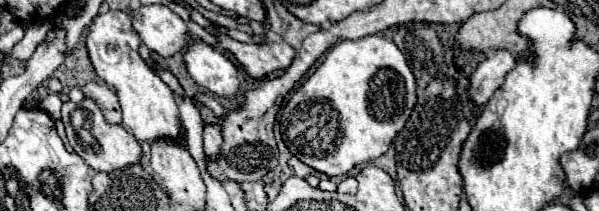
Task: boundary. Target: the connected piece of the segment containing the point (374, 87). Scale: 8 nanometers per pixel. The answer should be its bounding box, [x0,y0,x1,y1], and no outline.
[281,34,417,176]

